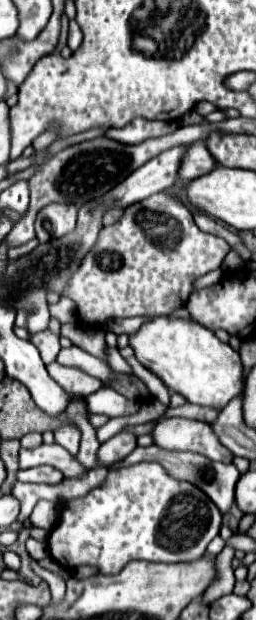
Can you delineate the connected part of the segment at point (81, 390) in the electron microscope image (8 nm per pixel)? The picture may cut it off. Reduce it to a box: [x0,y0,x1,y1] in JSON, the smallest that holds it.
[47,362,103,398]

